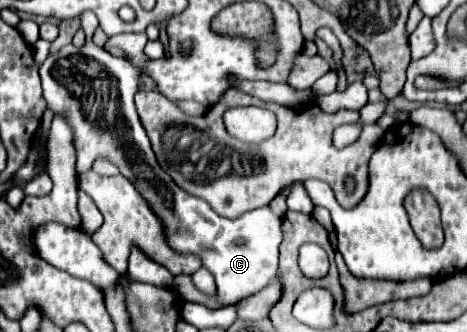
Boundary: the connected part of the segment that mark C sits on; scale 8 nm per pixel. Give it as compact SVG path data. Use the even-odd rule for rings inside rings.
M90 37L84 49L66 45L58 53L48 55L48 59L40 65L40 79L48 107L54 113L62 111L64 115L70 115L70 123L74 123L78 147L76 171L86 173L96 157L108 157L116 163L120 173L134 183L154 213L162 219L170 247L182 253L200 255L204 267L214 273L218 285L215 295L202 293L194 283L173 283L181 298L186 302L200 303L208 309L240 303L242 299L262 291L278 275L278 245L283 240L282 219L276 217L270 207L262 207L232 221L212 211L204 199L180 189L158 165L146 131L138 119L134 107L138 75L138 69L130 61L112 57L104 49L98 49Z

